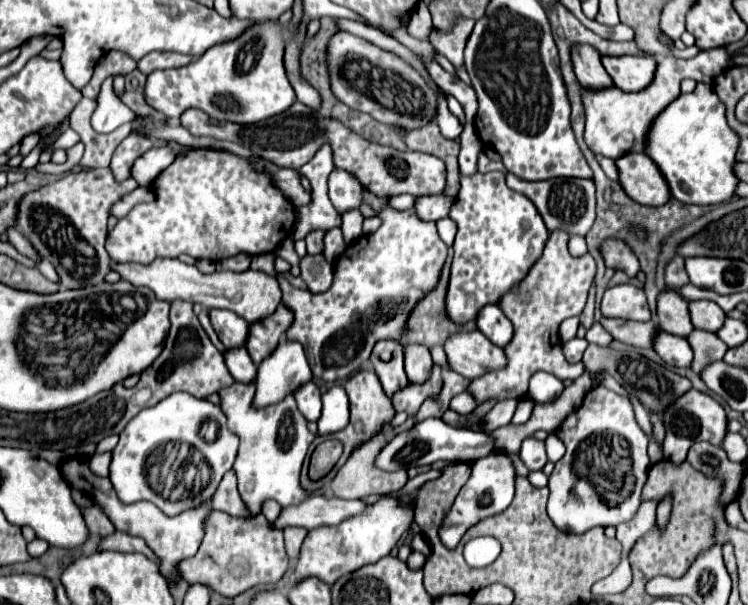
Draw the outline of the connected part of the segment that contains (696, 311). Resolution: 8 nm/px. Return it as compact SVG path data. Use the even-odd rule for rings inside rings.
M710 300L688 302L688 312L690 312L692 326L700 330L708 330L708 332L720 330L720 326L726 320L726 314L720 310L720 306L716 306Z

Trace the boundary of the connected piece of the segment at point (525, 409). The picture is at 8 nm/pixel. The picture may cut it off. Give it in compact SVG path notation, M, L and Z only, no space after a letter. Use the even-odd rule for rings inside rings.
M522 398L522 400L518 402L516 412L514 412L512 424L524 424L524 422L530 418L530 414L532 414L532 406L534 406L534 400L530 400L530 398Z

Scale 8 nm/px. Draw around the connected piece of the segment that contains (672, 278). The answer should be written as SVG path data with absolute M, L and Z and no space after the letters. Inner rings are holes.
M674 256L664 268L664 280L670 286L682 286L688 282L688 274L684 274L684 258Z

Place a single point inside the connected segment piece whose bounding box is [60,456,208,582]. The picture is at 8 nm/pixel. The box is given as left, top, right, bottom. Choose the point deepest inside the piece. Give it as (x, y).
(172, 539)

